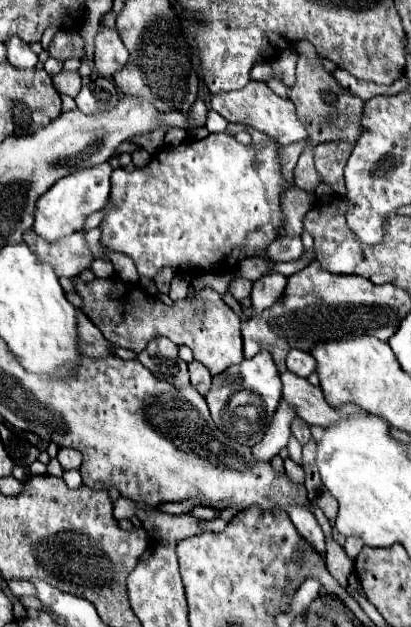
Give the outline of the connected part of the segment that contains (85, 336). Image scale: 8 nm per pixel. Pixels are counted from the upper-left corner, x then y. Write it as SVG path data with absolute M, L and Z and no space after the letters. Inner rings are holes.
M77 310L77 346L85 356L107 356L109 342L103 338L101 330L81 312Z

